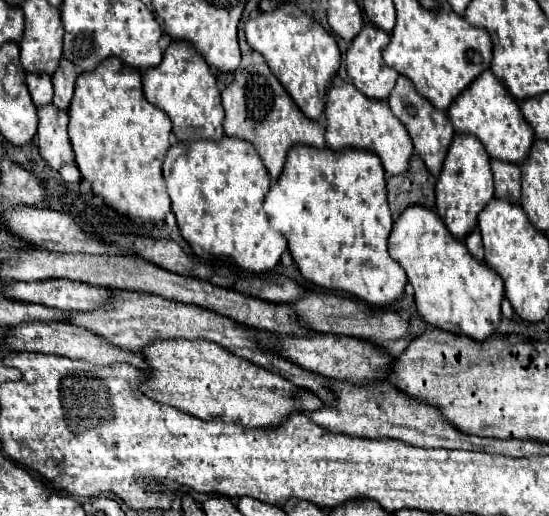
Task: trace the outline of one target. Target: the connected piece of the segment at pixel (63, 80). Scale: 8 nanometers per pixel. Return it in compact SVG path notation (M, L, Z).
M62 58L56 72L52 74L52 84L54 84L54 100L52 100L52 104L56 108L68 110L76 78L78 78L78 68L70 60Z

